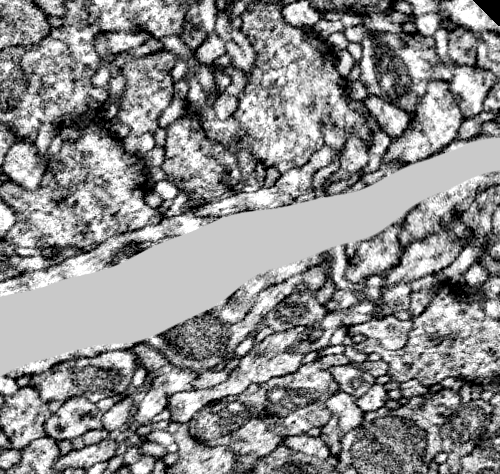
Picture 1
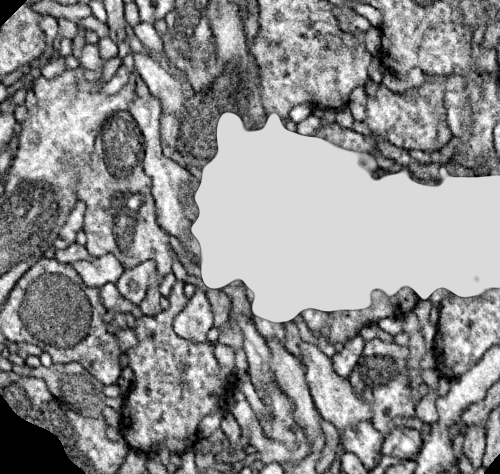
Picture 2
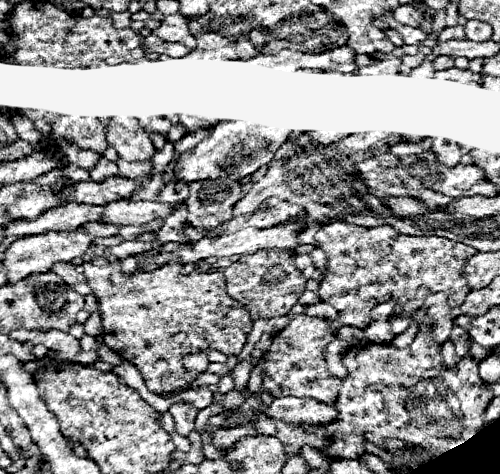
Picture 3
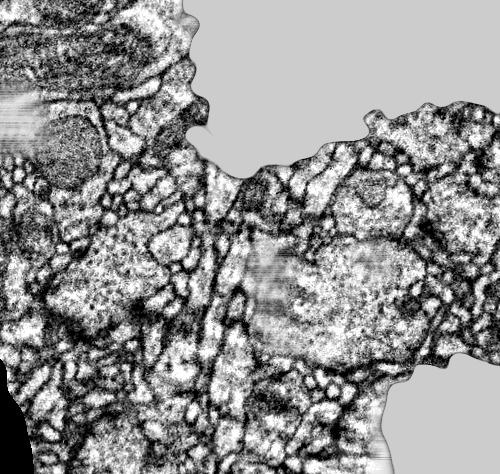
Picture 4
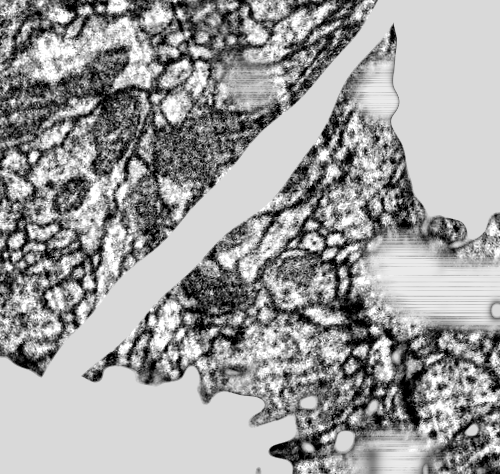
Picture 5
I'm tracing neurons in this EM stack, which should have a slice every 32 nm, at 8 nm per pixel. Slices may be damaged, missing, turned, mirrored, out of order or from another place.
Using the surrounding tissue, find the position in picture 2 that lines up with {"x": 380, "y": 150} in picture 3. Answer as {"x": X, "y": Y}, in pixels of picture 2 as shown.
{"x": 176, "y": 68}

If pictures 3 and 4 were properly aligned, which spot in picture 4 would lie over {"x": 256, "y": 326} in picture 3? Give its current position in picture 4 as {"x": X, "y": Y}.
{"x": 409, "y": 237}

